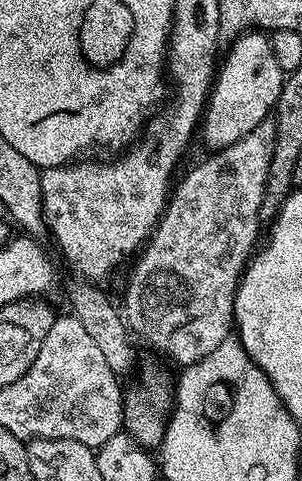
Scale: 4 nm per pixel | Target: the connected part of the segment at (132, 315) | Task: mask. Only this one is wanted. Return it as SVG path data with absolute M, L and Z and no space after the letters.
M265 121L257 128L250 130L245 136L241 136L241 140L237 140L223 150L216 150L210 156L207 156L211 158L205 159L200 166L193 167L180 182L178 179L177 185L170 191L167 209L163 211L163 216L159 219L158 226L152 230L151 237L147 239L142 247L141 253L138 255L138 258L140 257L139 263L131 270L131 279L127 282L127 291L123 294L123 306L121 302L123 321L127 323L128 331L138 341L140 338L145 345L152 346L155 350L160 350L169 361L176 362L176 367L192 366L193 363L199 362L205 356L209 356L209 352L213 352L213 348L217 348L217 344L221 344L232 333L235 292L239 287L240 278L243 277L244 269L256 249L257 243L260 241L259 229L261 229L261 223L259 221L259 209L261 208L261 200L265 196L274 147L274 125L270 121Z

